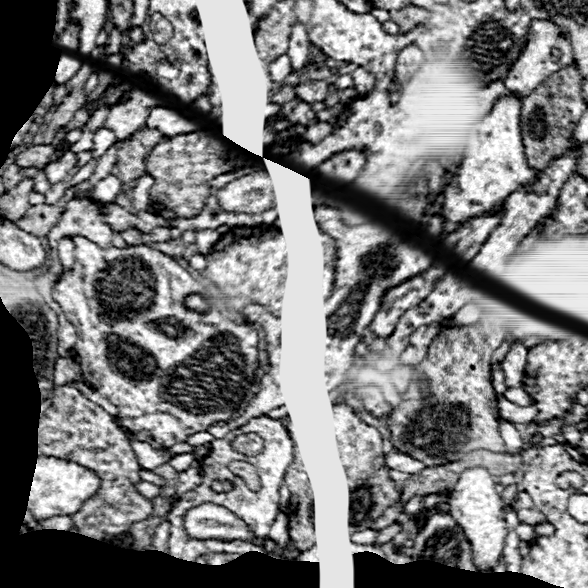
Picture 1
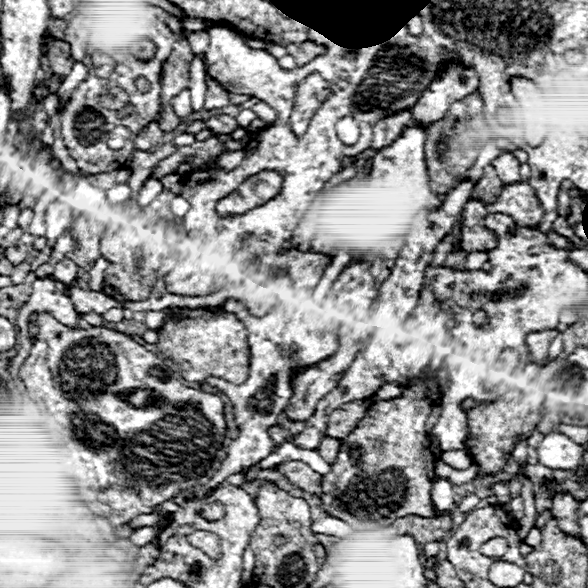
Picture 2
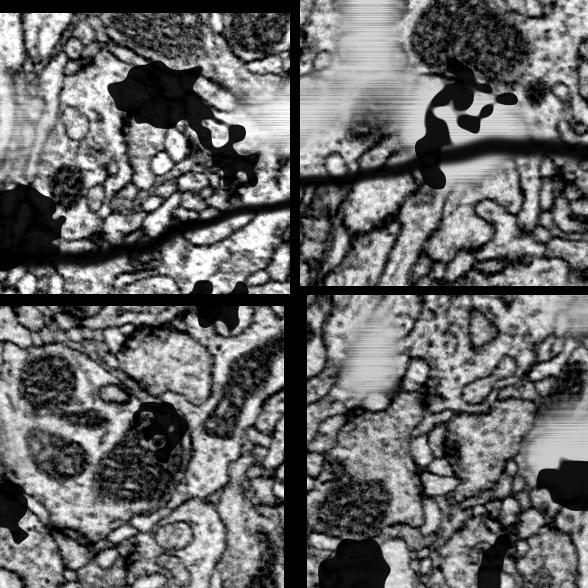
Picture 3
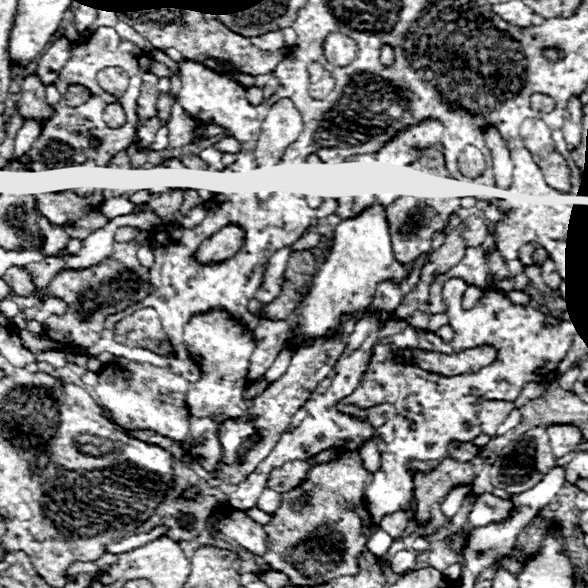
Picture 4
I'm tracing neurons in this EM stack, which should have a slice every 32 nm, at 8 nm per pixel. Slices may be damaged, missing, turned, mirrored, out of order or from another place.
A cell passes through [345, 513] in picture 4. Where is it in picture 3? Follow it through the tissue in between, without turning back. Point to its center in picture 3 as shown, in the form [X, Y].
[370, 481]

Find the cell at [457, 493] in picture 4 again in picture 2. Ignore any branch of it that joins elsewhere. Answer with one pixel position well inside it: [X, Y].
[521, 449]

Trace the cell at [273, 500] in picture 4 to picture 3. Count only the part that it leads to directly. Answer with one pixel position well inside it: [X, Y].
[312, 463]

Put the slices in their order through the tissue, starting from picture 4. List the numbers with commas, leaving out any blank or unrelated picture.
4, 2, 1, 3

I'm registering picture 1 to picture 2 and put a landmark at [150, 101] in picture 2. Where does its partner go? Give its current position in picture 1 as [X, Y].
[202, 73]

